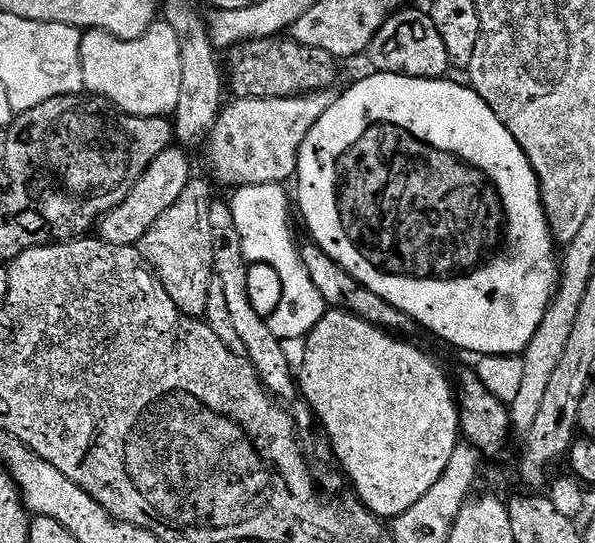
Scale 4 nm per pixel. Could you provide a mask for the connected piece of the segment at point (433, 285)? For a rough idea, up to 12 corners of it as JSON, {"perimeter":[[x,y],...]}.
{"perimeter":[[375,72],[298,215],[476,357],[559,287],[539,179],[466,83]]}

